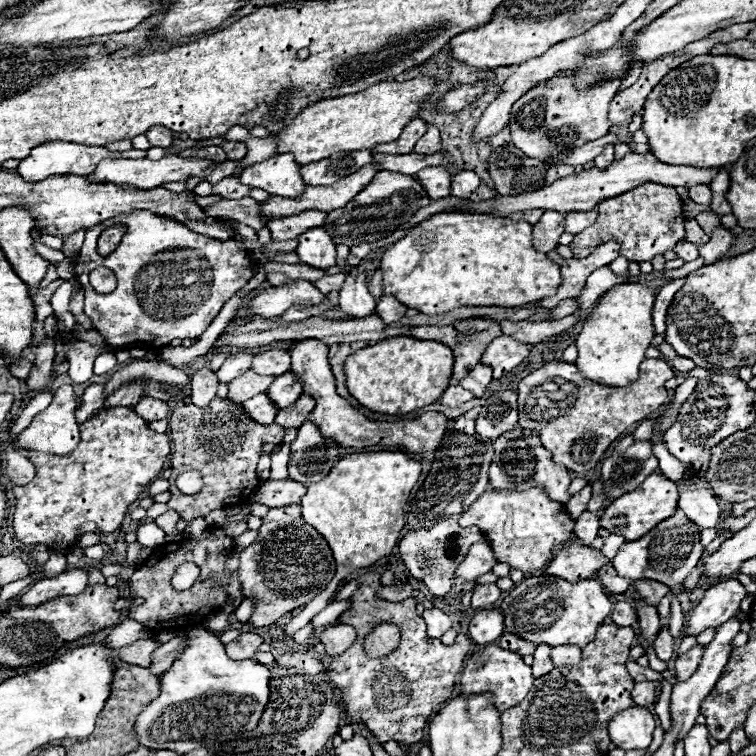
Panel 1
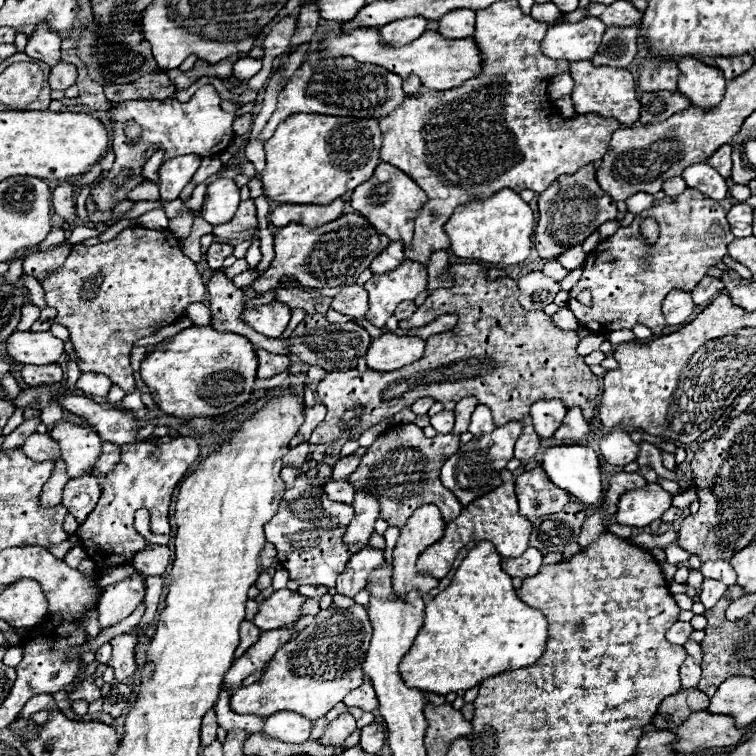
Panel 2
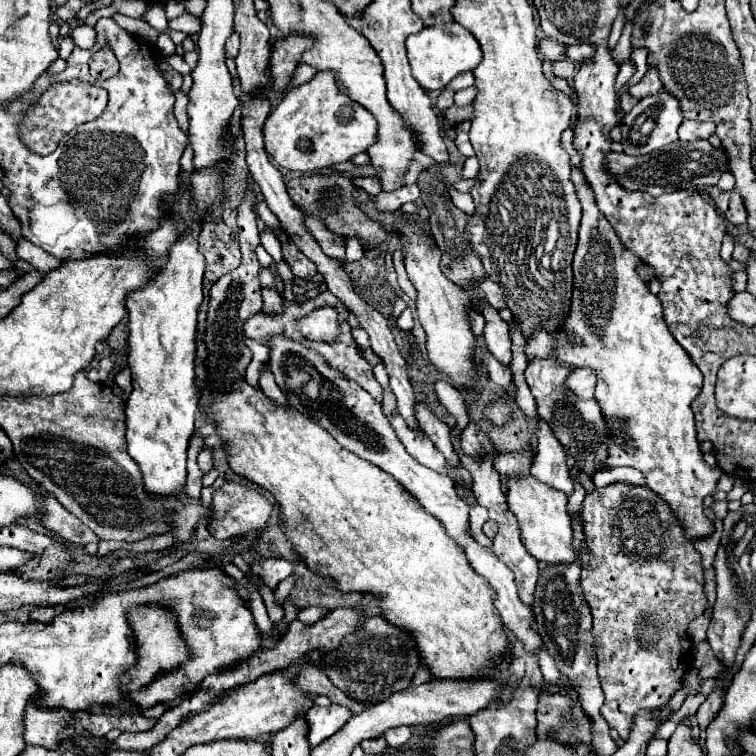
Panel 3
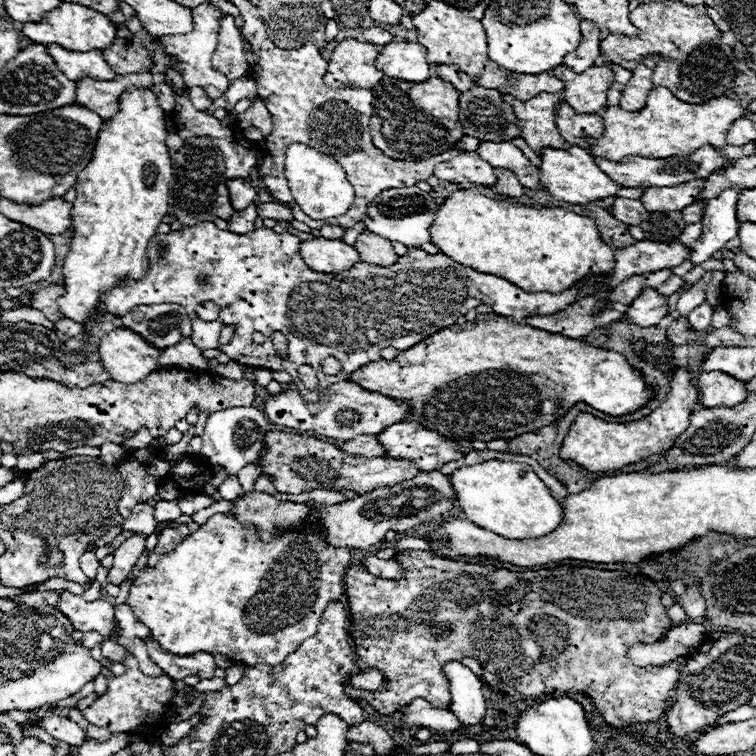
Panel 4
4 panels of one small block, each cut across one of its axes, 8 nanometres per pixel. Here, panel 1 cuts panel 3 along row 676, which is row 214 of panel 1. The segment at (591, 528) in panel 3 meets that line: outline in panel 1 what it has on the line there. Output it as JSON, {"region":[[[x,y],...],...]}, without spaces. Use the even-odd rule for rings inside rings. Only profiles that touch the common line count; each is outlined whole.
{"region":[[[642,184],[622,196],[604,200],[598,206],[598,220],[586,228],[584,232],[576,234],[570,248],[576,258],[590,256],[592,250],[604,242],[620,242],[620,256],[628,258],[630,262],[648,262],[656,254],[664,254],[672,250],[678,240],[684,238],[684,216],[682,216],[682,200],[672,186],[664,184]]]}

